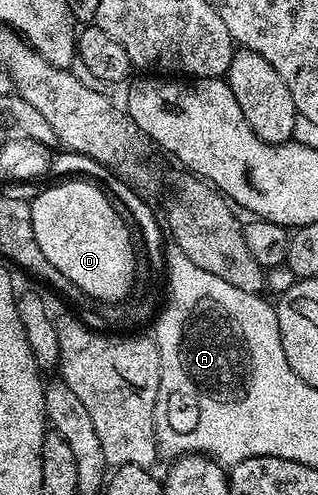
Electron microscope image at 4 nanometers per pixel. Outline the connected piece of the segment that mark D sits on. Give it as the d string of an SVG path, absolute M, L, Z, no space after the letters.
M74 177L71 180L71 183L46 187L35 199L29 200L32 209L32 233L36 237L36 245L40 245L40 253L44 253L44 257L48 257L48 261L52 261L52 265L56 265L56 269L60 269L60 273L64 273L64 277L68 277L74 287L91 295L99 304L117 304L131 294L130 286L134 283L136 243L132 238L131 226L119 209L112 205L112 201L104 197L97 183L82 177Z

